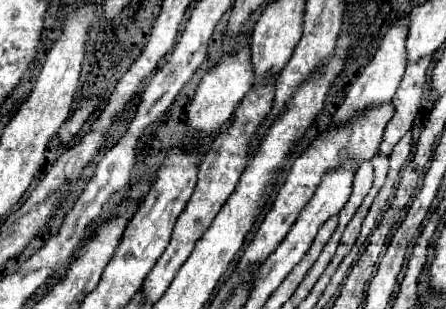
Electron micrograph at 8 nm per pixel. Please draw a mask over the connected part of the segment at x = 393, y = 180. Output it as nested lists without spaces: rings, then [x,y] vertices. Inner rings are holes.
[[[408,133],[406,137],[402,137],[394,145],[394,149],[390,153],[390,173],[388,173],[388,179],[386,179],[386,185],[384,187],[394,189],[394,185],[398,183],[398,175],[400,175],[402,167],[406,165],[408,157],[410,157],[410,151],[412,151],[412,133]]]

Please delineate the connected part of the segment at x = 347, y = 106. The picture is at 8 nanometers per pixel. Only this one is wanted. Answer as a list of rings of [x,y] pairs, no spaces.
[[[408,13],[402,15],[402,19],[398,19],[390,31],[384,35],[382,39],[382,45],[378,47],[374,59],[366,65],[366,69],[358,75],[358,79],[354,81],[354,85],[350,87],[348,95],[346,95],[346,101],[340,105],[340,109],[336,111],[334,119],[332,119],[332,127],[338,127],[342,123],[346,123],[352,113],[360,111],[360,109],[366,109],[370,105],[380,105],[384,101],[390,101],[404,77],[404,69],[406,69],[406,59],[408,59],[408,53],[406,53],[406,37],[408,37]]]

